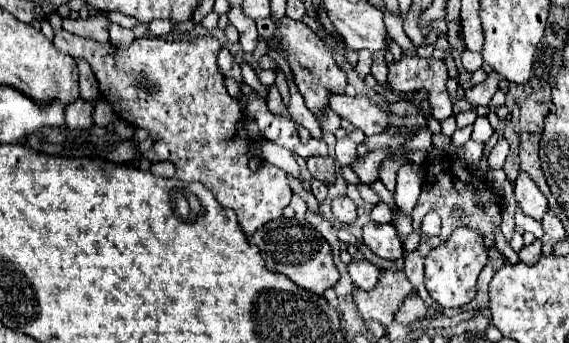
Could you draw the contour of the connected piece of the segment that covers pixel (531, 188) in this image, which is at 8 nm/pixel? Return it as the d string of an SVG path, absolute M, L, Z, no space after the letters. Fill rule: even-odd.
M522 172L516 178L514 194L516 194L516 200L518 200L520 208L524 210L524 214L532 216L534 220L542 220L542 216L548 210L548 202L546 202L544 194L538 190L538 186L534 184L534 180L528 174Z

